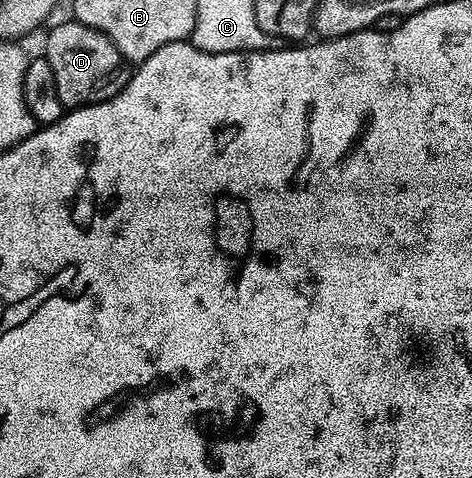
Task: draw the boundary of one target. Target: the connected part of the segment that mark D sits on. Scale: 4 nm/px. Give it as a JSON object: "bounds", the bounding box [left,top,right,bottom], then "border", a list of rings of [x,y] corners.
{"bounds":[42,20,130,110],"border":[[[67,20],[49,31],[42,49],[42,56],[50,63],[50,71],[54,71],[58,99],[62,99],[65,110],[81,109],[83,105],[114,99],[114,95],[126,87],[130,76],[129,62],[124,60],[118,47],[114,47],[105,33],[86,27],[78,20]]]}

